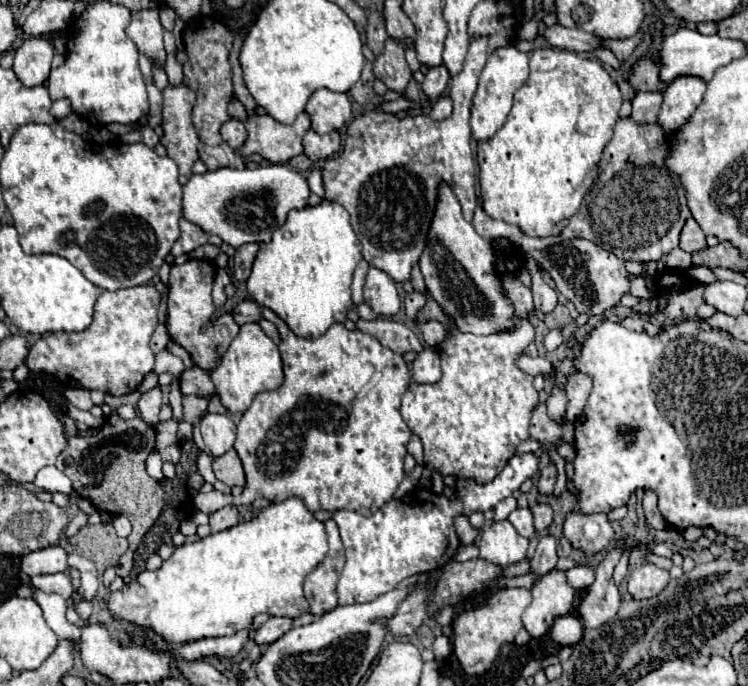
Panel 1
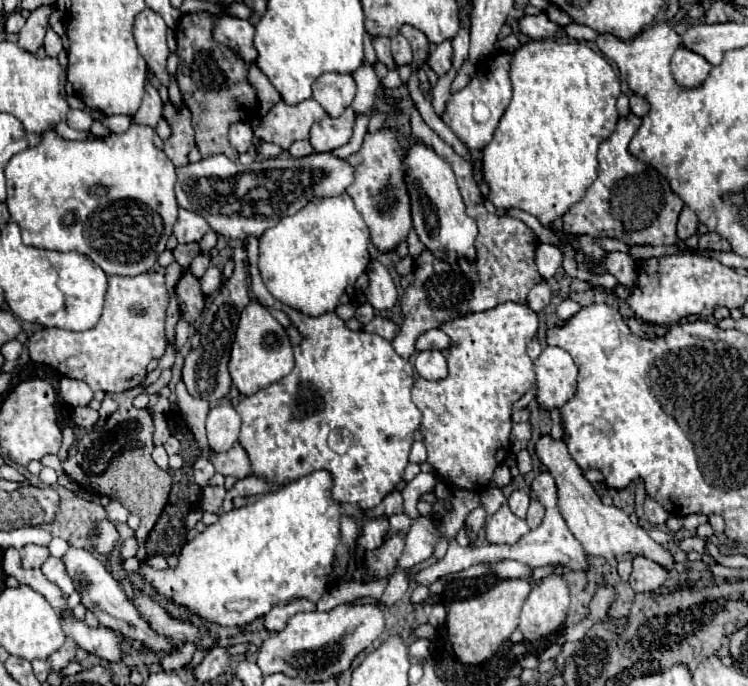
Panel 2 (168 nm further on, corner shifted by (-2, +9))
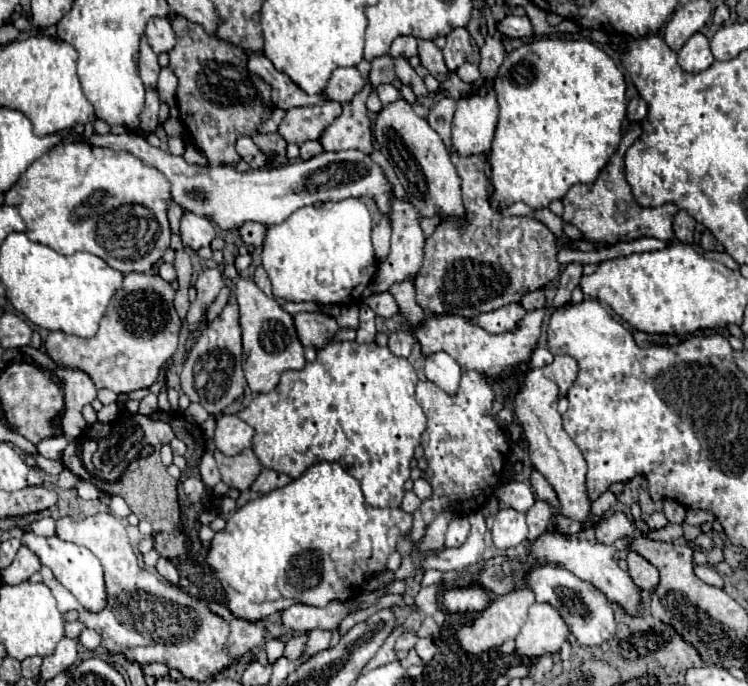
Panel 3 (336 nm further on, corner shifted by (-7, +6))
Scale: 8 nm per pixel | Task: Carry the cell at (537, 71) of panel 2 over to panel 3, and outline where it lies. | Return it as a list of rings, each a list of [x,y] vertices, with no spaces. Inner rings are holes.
[[[539,37],[530,44],[524,44],[516,50],[512,50],[504,64],[498,70],[498,76],[494,80],[494,90],[498,94],[498,104],[500,104],[500,116],[498,116],[498,126],[496,126],[496,136],[492,140],[492,150],[488,154],[488,162],[492,166],[492,184],[494,184],[494,198],[500,206],[512,206],[516,202],[524,202],[534,210],[542,210],[548,208],[550,202],[554,200],[562,200],[566,196],[566,192],[570,190],[570,186],[574,184],[588,184],[594,182],[596,176],[600,174],[600,170],[606,166],[606,162],[610,160],[610,156],[614,154],[614,150],[618,148],[620,136],[622,136],[622,120],[625,119],[627,111],[626,99],[626,81],[623,72],[618,70],[618,66],[614,64],[614,60],[600,50],[592,41],[581,38],[578,40],[566,39],[564,37],[549,38]]]

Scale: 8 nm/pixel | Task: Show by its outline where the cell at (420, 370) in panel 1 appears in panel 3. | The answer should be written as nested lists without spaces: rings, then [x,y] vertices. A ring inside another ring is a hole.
[[[436,352],[432,356],[426,356],[424,374],[430,382],[440,386],[444,392],[454,394],[458,390],[462,368],[446,352]]]

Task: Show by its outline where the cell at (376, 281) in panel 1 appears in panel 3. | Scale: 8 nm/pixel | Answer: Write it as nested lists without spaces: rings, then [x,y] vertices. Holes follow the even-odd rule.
[[[380,292],[380,294],[372,294],[368,298],[368,306],[376,312],[376,316],[382,318],[390,318],[398,312],[398,304],[394,300],[394,296],[390,292]]]

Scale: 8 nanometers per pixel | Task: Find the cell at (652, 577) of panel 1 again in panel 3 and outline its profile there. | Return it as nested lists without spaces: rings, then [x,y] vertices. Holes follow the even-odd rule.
[[[628,552],[628,572],[640,590],[654,590],[660,582],[658,570],[636,552]]]

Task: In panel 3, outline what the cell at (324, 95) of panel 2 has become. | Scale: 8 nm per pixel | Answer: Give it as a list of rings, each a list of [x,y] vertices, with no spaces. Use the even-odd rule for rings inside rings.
[[[336,68],[322,94],[326,94],[326,100],[346,104],[362,90],[362,86],[364,80],[356,68]]]

